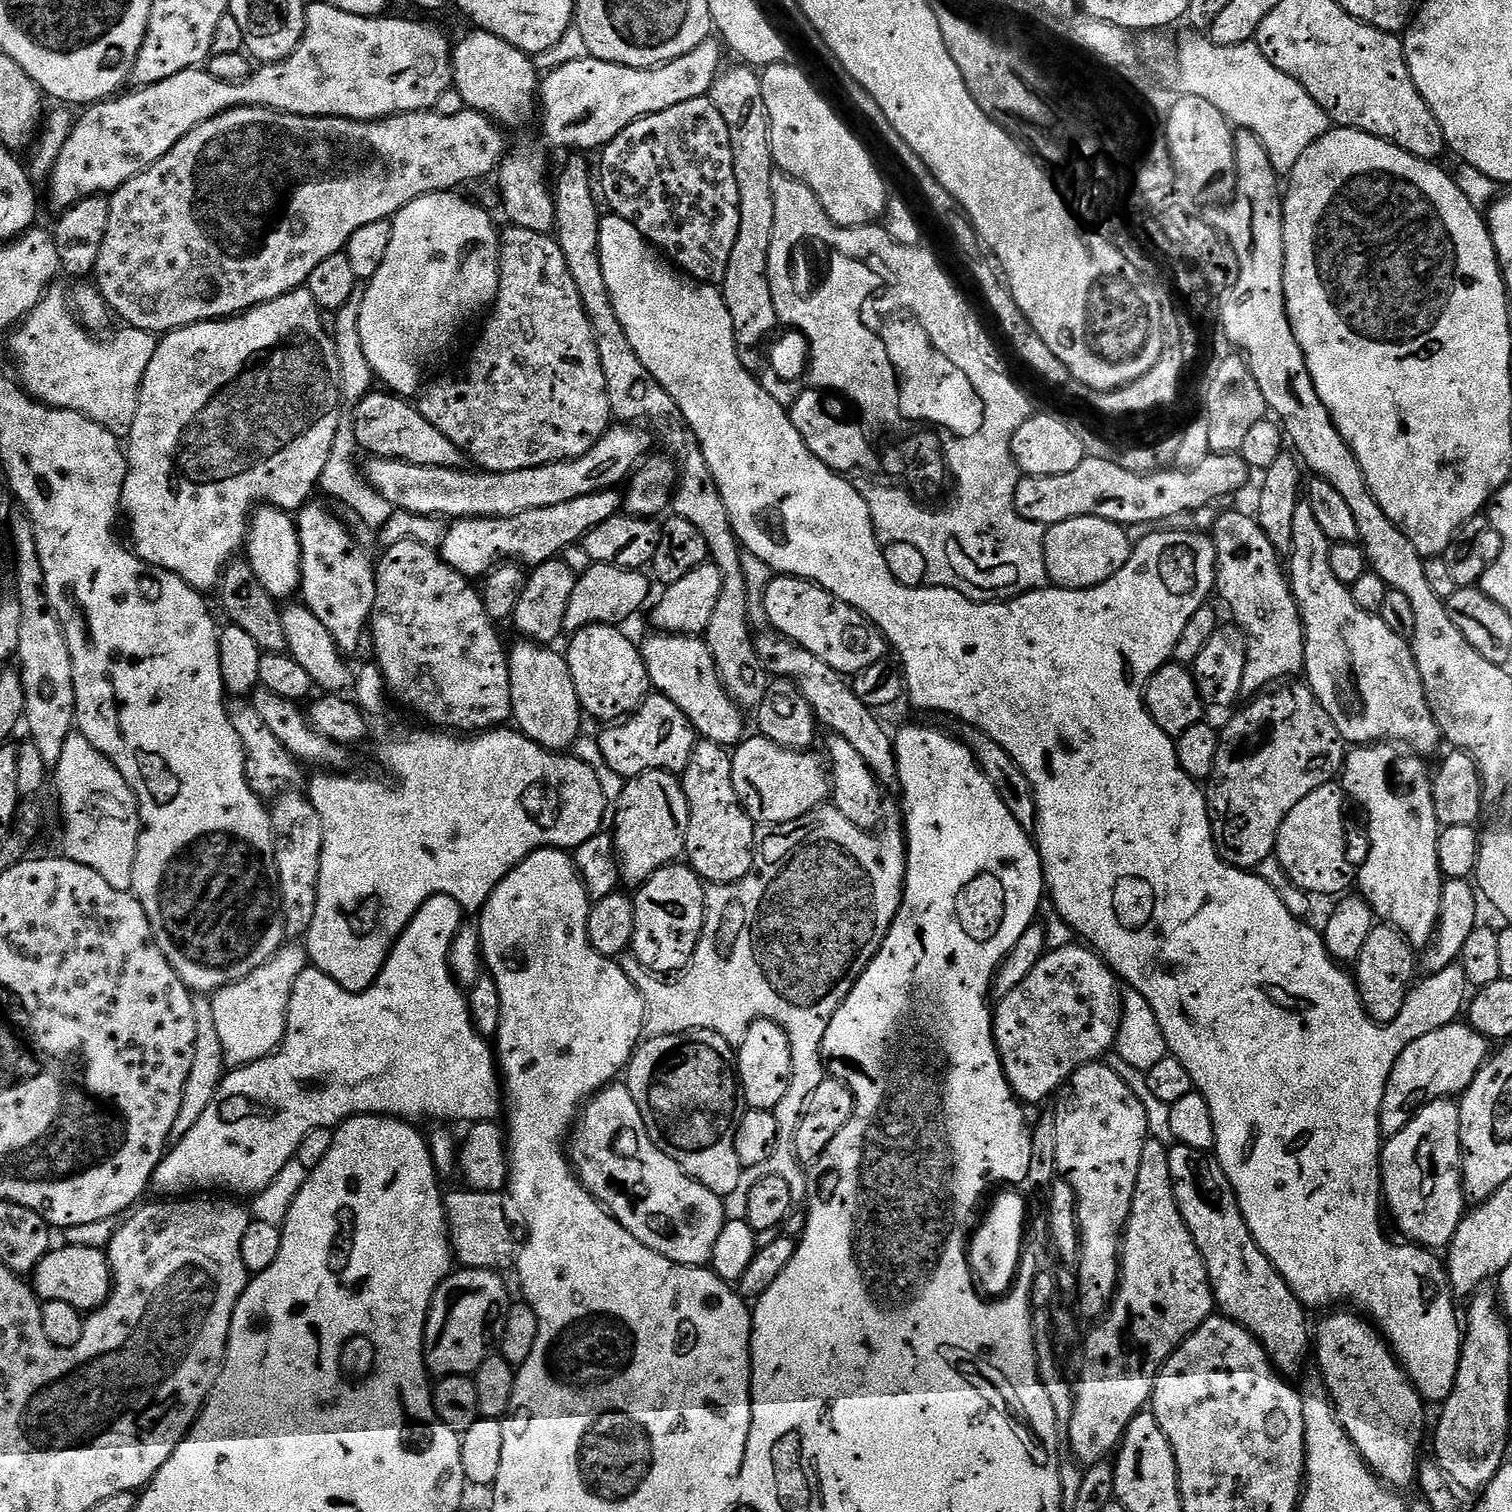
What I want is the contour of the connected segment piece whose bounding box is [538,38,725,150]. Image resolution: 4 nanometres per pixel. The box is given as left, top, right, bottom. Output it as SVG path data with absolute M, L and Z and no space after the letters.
M709 38L702 41L698 46L694 46L694 50L690 50L690 54L682 54L682 58L674 58L670 62L660 64L656 68L631 68L630 66L622 66L614 62L595 60L592 56L584 54L575 60L562 64L560 67L551 69L545 75L548 77L545 80L543 77L538 84L538 112L541 117L544 115L544 136L556 148L572 148L568 150L588 150L584 148L603 149L605 144L609 144L615 136L622 134L622 130L626 130L626 126L630 126L635 120L641 120L644 116L649 116L650 114L658 114L662 110L670 110L670 106L678 106L678 102L690 102L699 96L708 96L712 91L714 78L722 70L722 63L720 64L720 62L724 58L723 51L725 52L725 49L722 47L719 39Z

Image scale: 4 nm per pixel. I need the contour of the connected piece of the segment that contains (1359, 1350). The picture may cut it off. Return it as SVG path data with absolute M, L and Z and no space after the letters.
M1336 1310L1325 1316L1328 1317L1321 1322L1320 1329L1314 1332L1314 1352L1316 1348L1316 1360L1320 1363L1318 1376L1328 1390L1328 1399L1336 1410L1336 1420L1344 1428L1344 1433L1352 1439L1353 1446L1368 1469L1379 1480L1393 1490L1413 1487L1416 1484L1418 1457L1421 1455L1420 1435L1424 1432L1425 1401L1416 1393L1416 1387L1400 1367L1400 1361L1384 1337L1367 1319L1348 1310Z

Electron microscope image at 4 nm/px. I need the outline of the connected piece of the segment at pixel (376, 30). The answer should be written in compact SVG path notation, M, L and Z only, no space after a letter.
M323 2L317 4L309 3L306 8L306 23L304 25L304 36L300 40L300 45L296 47L285 60L280 60L276 64L264 64L253 71L247 78L240 80L236 84L227 84L218 78L214 78L203 67L188 68L184 72L174 74L174 78L166 78L162 82L154 82L145 88L137 87L136 92L125 91L115 98L99 101L91 106L85 107L84 112L72 125L70 138L66 138L66 144L62 146L62 152L58 154L58 162L54 162L54 170L46 181L48 187L48 200L56 207L57 213L65 212L70 206L82 202L91 196L103 196L117 192L130 178L134 178L142 170L154 166L158 158L170 154L190 130L202 126L210 118L214 118L229 108L249 106L251 108L273 108L275 112L285 112L295 116L344 116L347 120L385 120L387 116L397 116L399 112L427 112L435 109L438 98L448 89L453 87L452 82L452 49L453 45L448 44L444 37L444 32L440 28L427 28L424 24L419 24L416 20L384 20L375 16L359 16L358 14L346 13L334 6L326 5Z

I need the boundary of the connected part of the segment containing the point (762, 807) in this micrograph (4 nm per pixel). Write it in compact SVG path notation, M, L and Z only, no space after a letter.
M751 736L735 745L732 777L738 802L744 807L744 813L757 825L792 824L829 799L830 772L825 761L815 756L815 751L795 752L770 742L765 736Z

